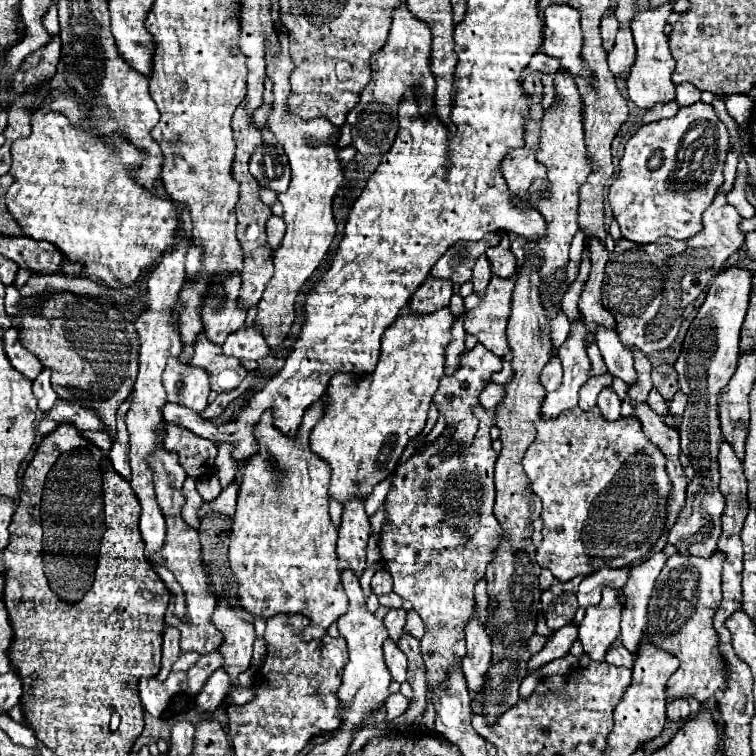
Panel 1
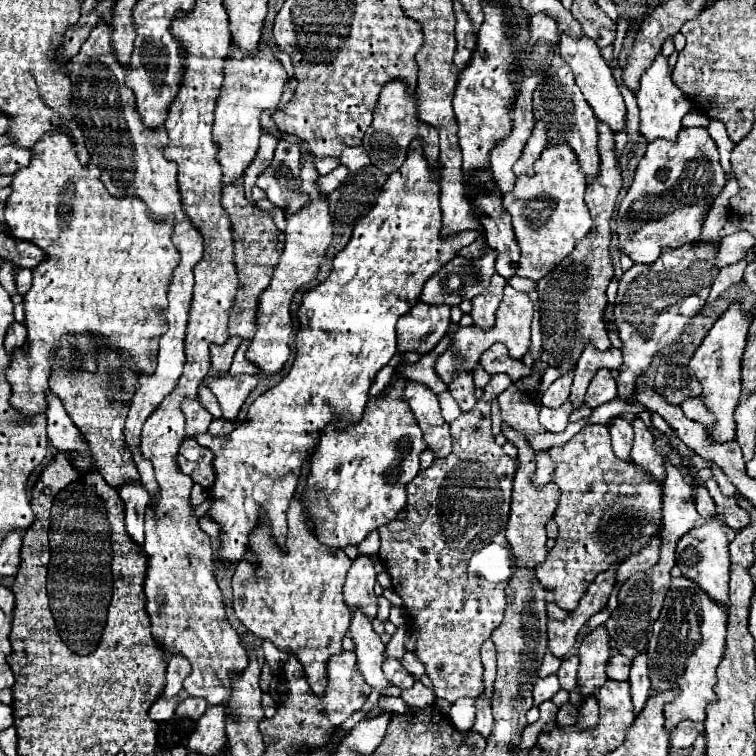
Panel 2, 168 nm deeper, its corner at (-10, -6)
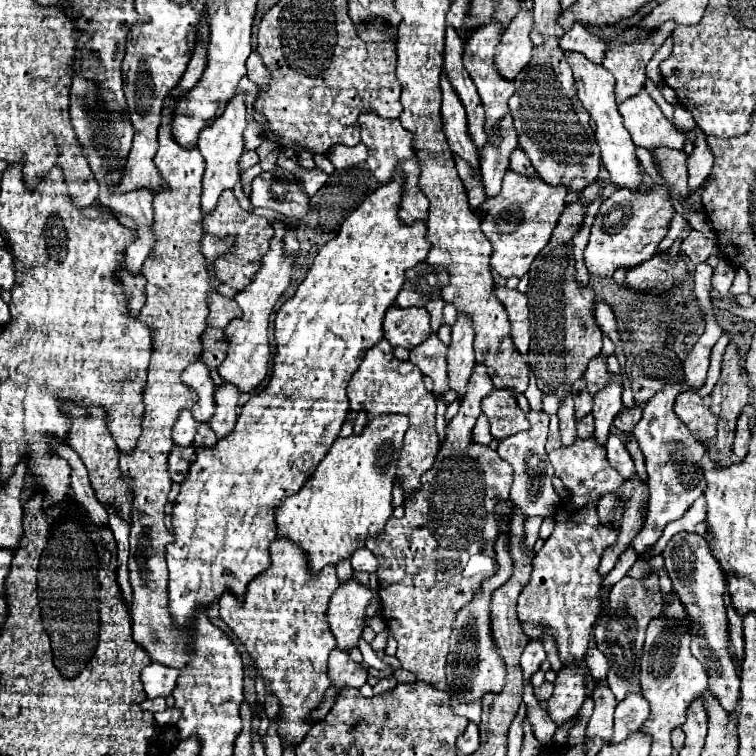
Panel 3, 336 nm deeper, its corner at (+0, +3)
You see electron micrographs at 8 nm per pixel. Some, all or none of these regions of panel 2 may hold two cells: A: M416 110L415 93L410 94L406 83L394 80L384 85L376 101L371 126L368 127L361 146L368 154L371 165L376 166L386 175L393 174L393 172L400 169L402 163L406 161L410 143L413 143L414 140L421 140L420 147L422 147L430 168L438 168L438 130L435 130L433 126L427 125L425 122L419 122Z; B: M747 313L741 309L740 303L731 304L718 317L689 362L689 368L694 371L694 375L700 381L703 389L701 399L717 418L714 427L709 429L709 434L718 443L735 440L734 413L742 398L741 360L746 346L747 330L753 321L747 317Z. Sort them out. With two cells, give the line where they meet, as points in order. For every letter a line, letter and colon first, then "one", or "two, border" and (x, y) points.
A: one
B: one

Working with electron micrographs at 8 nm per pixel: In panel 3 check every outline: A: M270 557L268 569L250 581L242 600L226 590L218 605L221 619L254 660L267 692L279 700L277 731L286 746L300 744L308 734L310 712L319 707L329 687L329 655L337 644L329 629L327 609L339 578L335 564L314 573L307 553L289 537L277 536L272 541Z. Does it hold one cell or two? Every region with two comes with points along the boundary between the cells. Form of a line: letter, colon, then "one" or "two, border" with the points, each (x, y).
A: one

